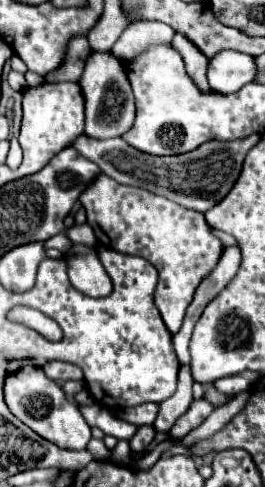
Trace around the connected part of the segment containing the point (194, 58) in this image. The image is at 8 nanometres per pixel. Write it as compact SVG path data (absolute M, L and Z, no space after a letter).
M175 33L171 44L173 44L175 50L181 54L189 78L195 82L195 86L199 86L199 90L205 90L205 92L207 92L207 90L209 90L207 76L205 76L207 56L203 56L185 36L181 36L179 33Z

